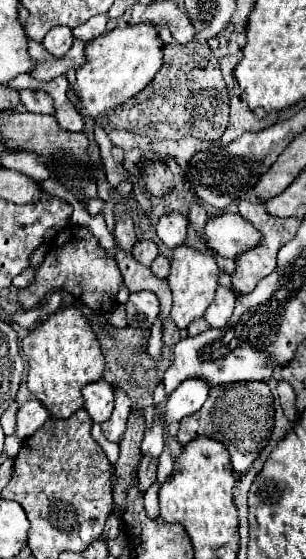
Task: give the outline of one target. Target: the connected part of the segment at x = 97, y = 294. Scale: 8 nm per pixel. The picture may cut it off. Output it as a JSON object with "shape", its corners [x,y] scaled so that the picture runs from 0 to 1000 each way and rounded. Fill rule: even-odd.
{"shape":[[[265,406],[252,413],[265,413],[265,435],[232,438],[239,428],[219,428],[225,438],[167,438],[134,478],[121,481],[108,510],[56,521],[56,538],[69,542],[75,556],[114,553],[160,524],[186,517],[232,524],[252,538],[265,538],[310,560],[356,560],[382,546],[382,521],[402,506],[402,496],[376,463],[350,460],[343,445],[324,438],[324,431],[284,406]]]}

